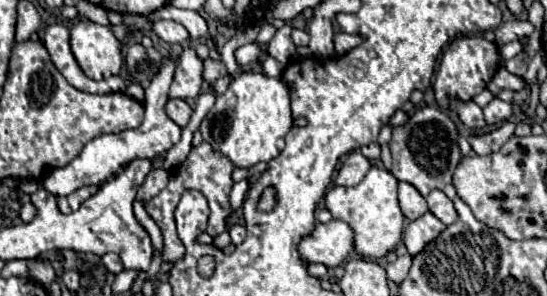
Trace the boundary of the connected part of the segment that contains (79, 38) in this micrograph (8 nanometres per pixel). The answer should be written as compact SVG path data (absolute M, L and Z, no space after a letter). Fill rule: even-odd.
M80 19L70 29L70 49L86 77L100 81L122 69L122 45L114 33L90 19Z

